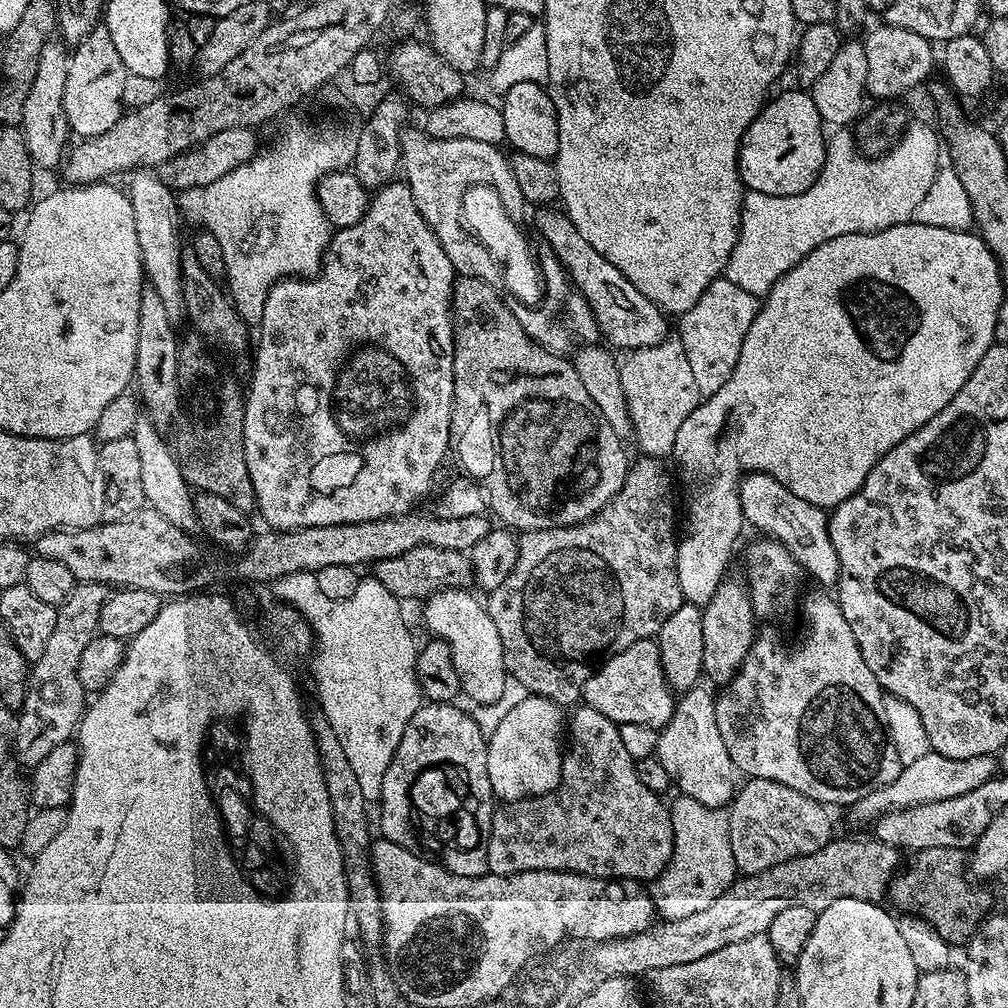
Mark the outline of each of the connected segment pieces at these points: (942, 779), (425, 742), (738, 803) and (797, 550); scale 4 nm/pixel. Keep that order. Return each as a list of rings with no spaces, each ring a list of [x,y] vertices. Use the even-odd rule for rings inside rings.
[[[931,751],[924,755],[923,758],[917,758],[915,762],[903,765],[898,774],[898,778],[894,782],[890,782],[881,788],[870,790],[870,794],[861,796],[860,799],[854,801],[847,809],[848,816],[856,824],[875,825],[877,820],[881,820],[886,814],[897,812],[898,810],[906,810],[914,806],[922,806],[926,802],[946,802],[946,798],[958,798],[958,794],[970,794],[970,790],[978,790],[978,786],[982,786],[982,782],[990,782],[993,776],[998,772],[998,760],[995,755],[991,756],[975,756],[974,758],[946,758],[942,754]]]
[[[424,702],[421,703],[420,708],[414,714],[414,718],[410,718],[410,722],[406,726],[406,734],[402,734],[402,742],[398,742],[398,750],[394,750],[394,758],[390,762],[390,770],[386,770],[386,778],[382,778],[382,794],[378,801],[378,807],[380,807],[380,828],[384,831],[381,832],[383,839],[400,844],[403,848],[412,848],[415,845],[414,842],[417,836],[421,844],[419,847],[425,853],[435,857],[449,872],[459,876],[483,876],[488,872],[488,839],[490,838],[490,826],[492,825],[492,813],[494,811],[494,795],[490,784],[490,777],[487,773],[488,741],[479,724],[474,722],[470,712],[464,708],[462,710],[456,707],[455,703],[434,704]]]
[[[766,778],[745,779],[739,785],[726,812],[730,850],[734,854],[737,869],[744,876],[757,876],[787,860],[794,860],[799,856],[814,854],[822,850],[822,846],[826,846],[834,838],[832,816],[828,812],[831,811],[825,805],[819,804],[817,800],[806,794],[798,794],[798,790],[790,786],[782,786],[782,782],[770,782]]]
[[[749,472],[741,479],[738,485],[738,497],[740,496],[740,512],[757,528],[757,533],[767,534],[771,539],[776,540],[799,562],[801,569],[808,572],[817,580],[817,585],[832,586],[840,578],[840,567],[838,566],[838,554],[834,550],[834,542],[830,540],[828,533],[829,513],[825,509],[814,506],[810,502],[805,502],[803,498],[798,498],[798,494],[790,494],[782,482],[770,478],[770,474],[765,472]]]

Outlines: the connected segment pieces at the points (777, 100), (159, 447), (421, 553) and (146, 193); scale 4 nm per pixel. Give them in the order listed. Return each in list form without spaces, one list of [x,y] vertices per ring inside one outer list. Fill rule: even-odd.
[[[811,91],[784,92],[781,96],[773,95],[761,108],[760,113],[750,122],[746,134],[740,143],[740,156],[736,165],[740,171],[740,181],[749,192],[767,196],[797,196],[807,190],[818,178],[826,158],[826,123],[819,116]]]
[[[142,418],[134,426],[132,437],[138,446],[142,469],[142,494],[144,503],[149,508],[155,508],[166,522],[178,526],[178,530],[189,534],[200,532],[200,523],[196,513],[196,496],[193,489],[186,482],[186,478],[180,469],[180,461],[176,459],[173,447],[164,442],[165,433],[152,425],[152,421]]]
[[[420,546],[408,550],[406,554],[398,554],[398,558],[379,560],[374,565],[374,579],[382,582],[386,590],[390,590],[401,601],[420,600],[445,588],[468,590],[473,587],[476,575],[469,553],[458,550],[442,550],[434,546]]]
[[[152,170],[133,171],[127,180],[126,191],[130,198],[130,206],[134,206],[134,230],[138,230],[138,250],[144,263],[147,283],[154,290],[158,290],[158,298],[162,298],[162,303],[166,306],[166,314],[174,322],[179,321],[185,315],[185,309],[180,265],[182,216],[178,211],[177,193],[167,188],[161,182],[159,175]]]

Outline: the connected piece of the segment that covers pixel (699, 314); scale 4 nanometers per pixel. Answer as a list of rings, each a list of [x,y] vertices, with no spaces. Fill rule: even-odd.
[[[721,276],[703,291],[702,297],[690,310],[681,313],[676,334],[686,351],[701,397],[707,398],[719,392],[729,380],[750,325],[757,317],[759,305],[759,297],[739,289],[728,277]]]

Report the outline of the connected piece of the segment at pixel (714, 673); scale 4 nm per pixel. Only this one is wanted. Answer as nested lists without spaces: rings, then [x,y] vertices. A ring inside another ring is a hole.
[[[743,579],[721,580],[718,590],[709,604],[702,608],[702,666],[704,676],[712,679],[717,686],[732,683],[736,671],[742,666],[748,649],[752,647],[758,635],[758,617],[752,608],[752,596]]]

